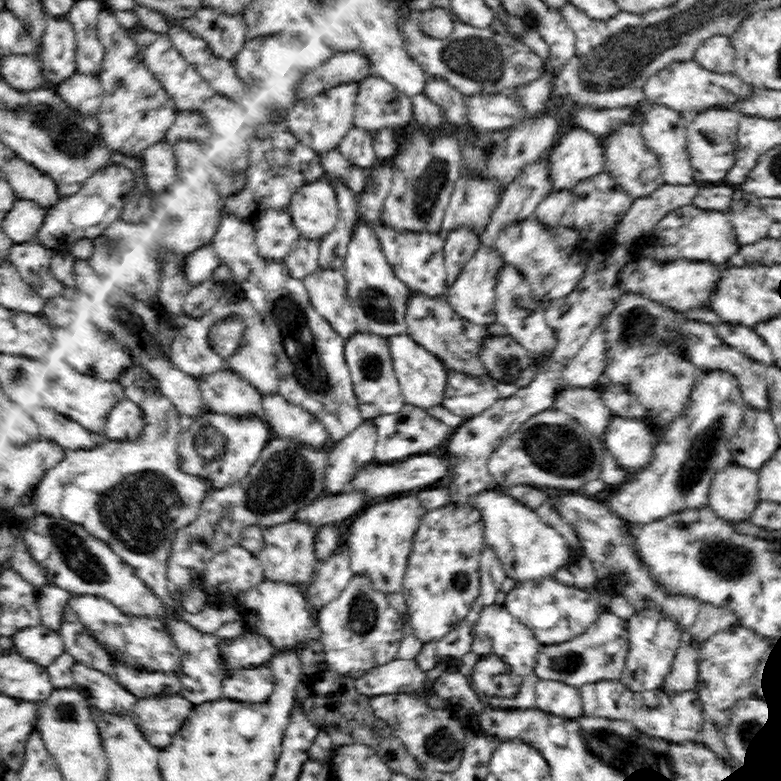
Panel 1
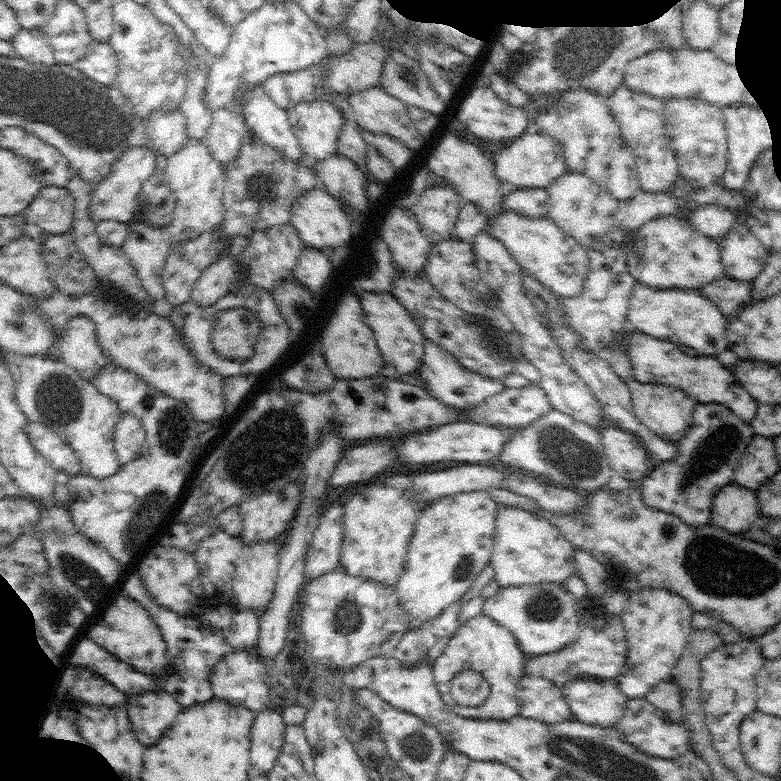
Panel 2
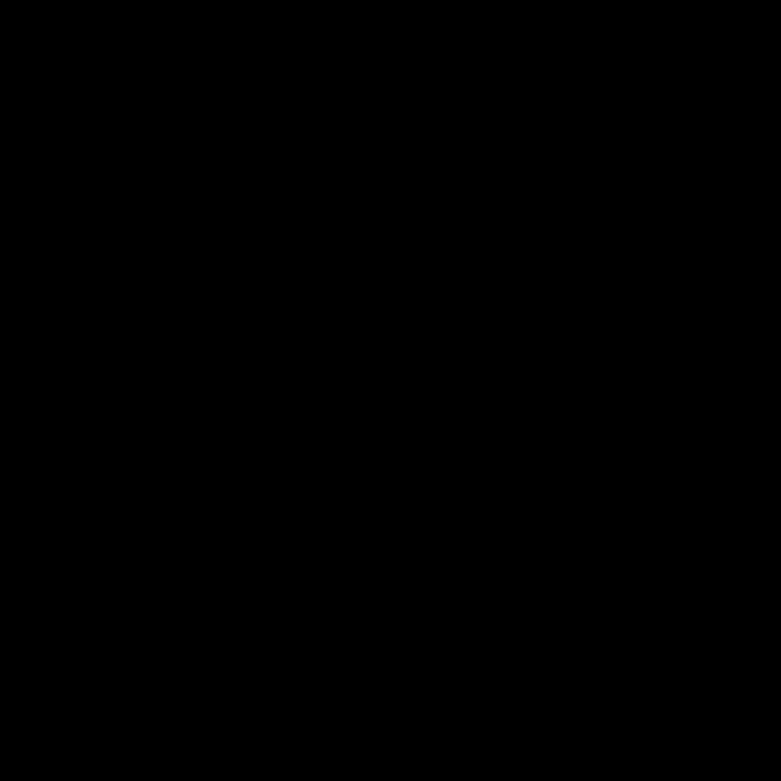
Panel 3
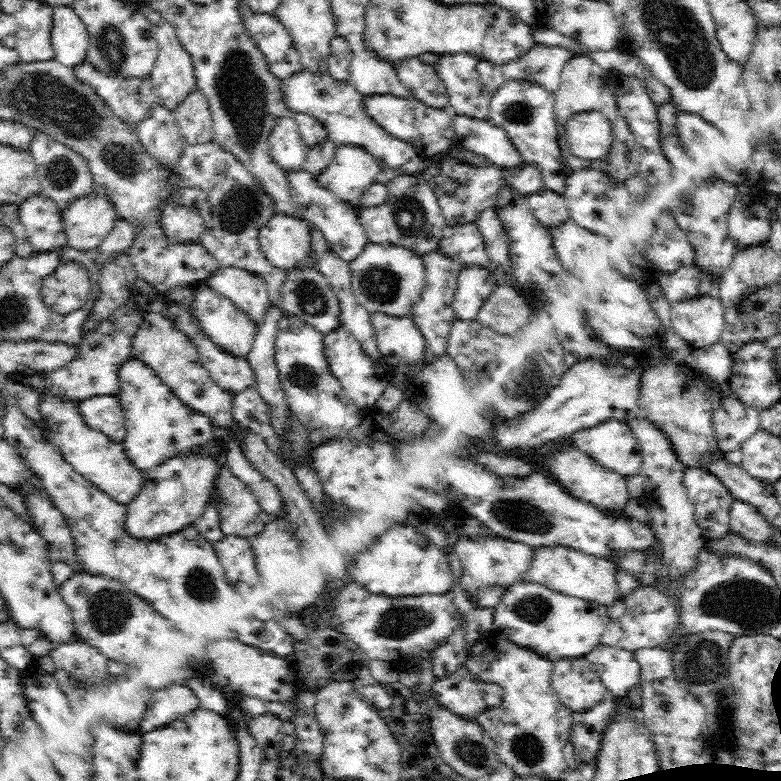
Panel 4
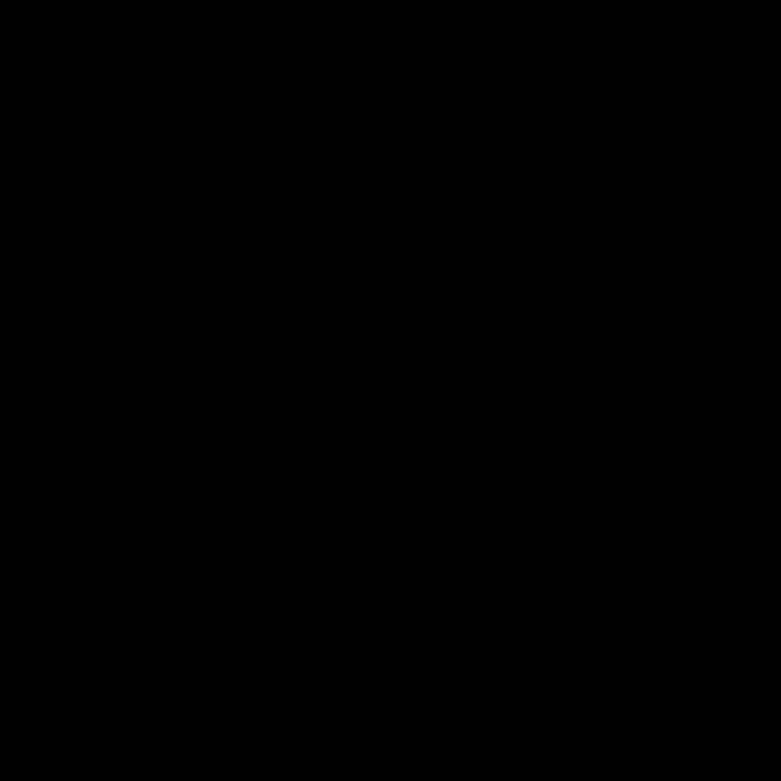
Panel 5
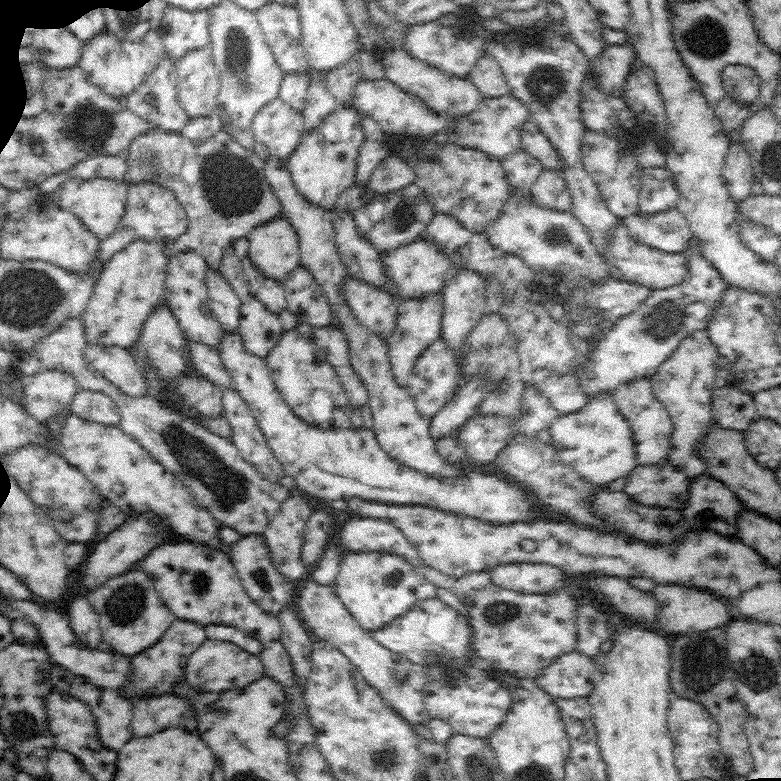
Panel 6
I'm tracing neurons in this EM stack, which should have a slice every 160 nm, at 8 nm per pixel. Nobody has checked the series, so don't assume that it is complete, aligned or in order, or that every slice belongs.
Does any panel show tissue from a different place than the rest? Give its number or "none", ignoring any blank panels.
none

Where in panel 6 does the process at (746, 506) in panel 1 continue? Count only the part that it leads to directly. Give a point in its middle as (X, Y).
(771, 540)

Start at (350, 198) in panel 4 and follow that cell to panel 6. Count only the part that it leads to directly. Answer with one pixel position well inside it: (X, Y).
(324, 164)

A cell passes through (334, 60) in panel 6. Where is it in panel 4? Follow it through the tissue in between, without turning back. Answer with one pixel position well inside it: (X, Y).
(304, 10)

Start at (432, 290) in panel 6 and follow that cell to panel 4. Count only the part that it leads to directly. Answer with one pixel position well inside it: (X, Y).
(389, 279)

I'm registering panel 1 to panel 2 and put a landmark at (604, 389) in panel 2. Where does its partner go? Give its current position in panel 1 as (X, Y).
(602, 380)

